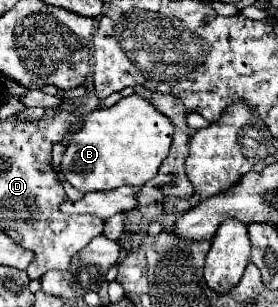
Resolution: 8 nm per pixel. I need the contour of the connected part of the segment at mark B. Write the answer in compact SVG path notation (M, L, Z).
M139 95L123 97L113 107L89 113L83 127L65 145L59 173L81 193L111 191L121 185L141 187L157 175L159 165L169 155L171 139L171 121L151 107L147 99Z

